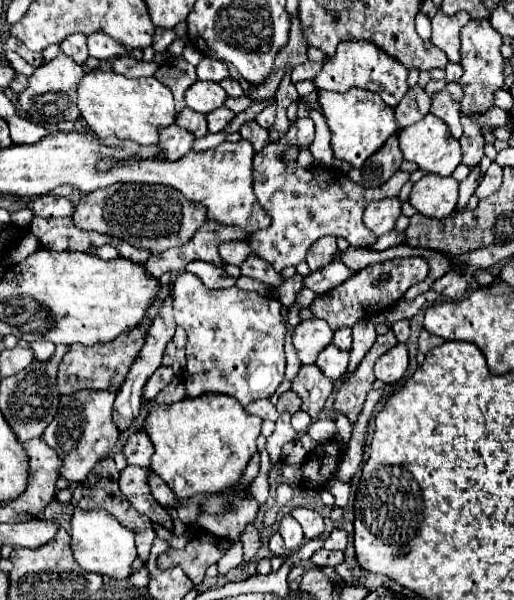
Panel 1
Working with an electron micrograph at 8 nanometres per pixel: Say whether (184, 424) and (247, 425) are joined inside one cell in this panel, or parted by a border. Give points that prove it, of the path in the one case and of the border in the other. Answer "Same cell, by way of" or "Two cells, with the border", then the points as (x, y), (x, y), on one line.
Same cell, by way of (200, 422)

